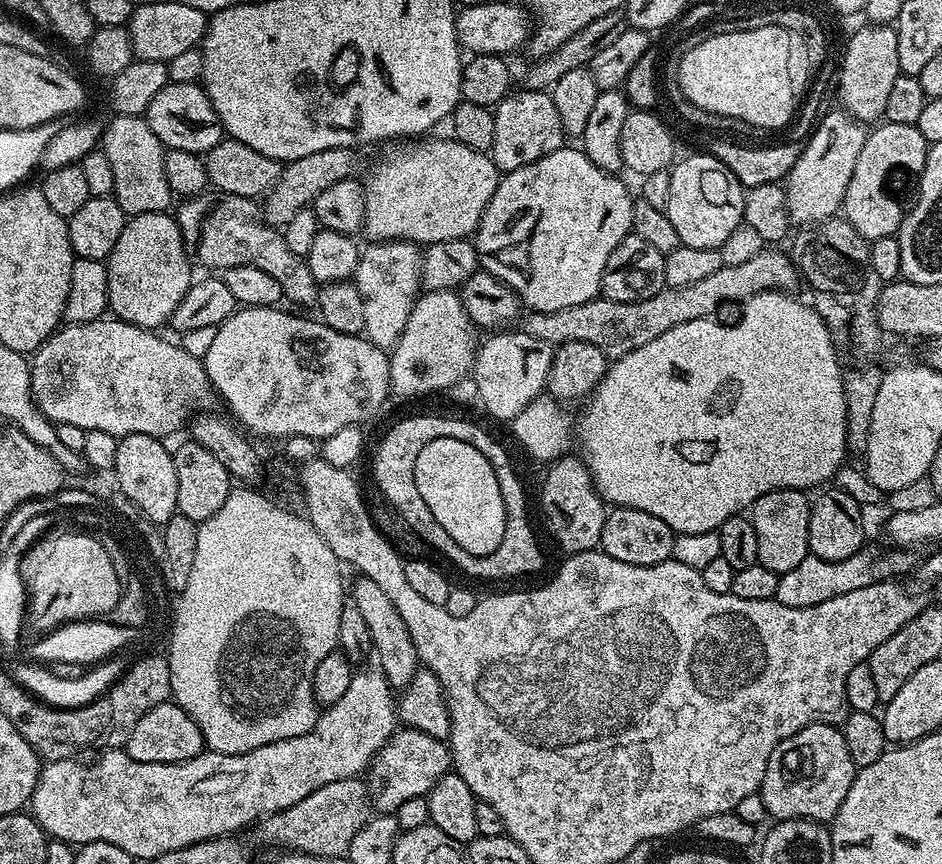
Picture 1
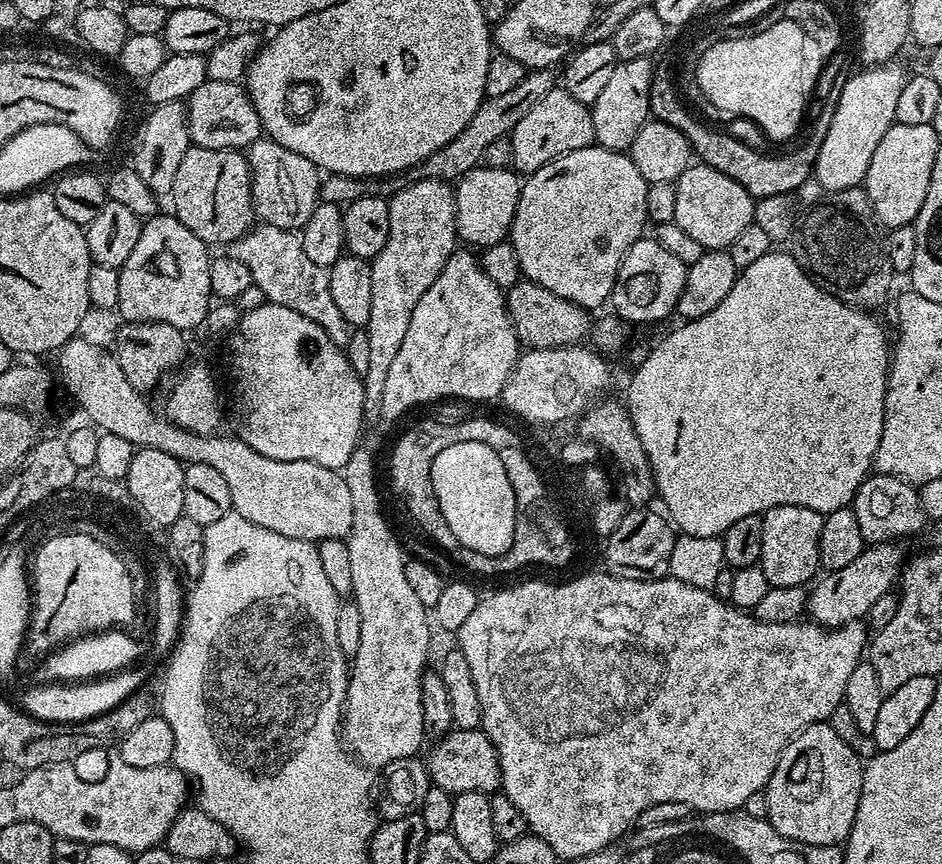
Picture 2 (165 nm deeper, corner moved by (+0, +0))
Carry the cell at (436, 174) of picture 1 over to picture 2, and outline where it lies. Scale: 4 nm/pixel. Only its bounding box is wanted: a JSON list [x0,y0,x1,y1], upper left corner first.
[454,168,521,250]

